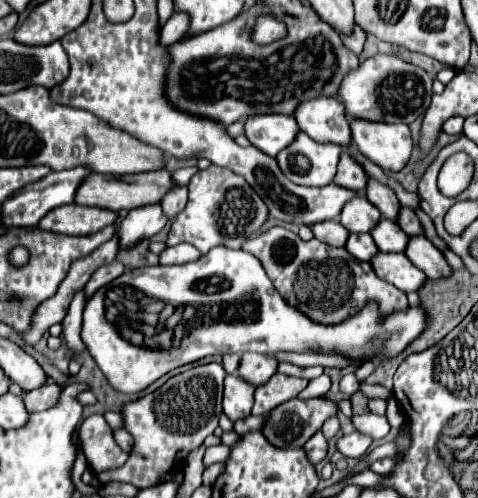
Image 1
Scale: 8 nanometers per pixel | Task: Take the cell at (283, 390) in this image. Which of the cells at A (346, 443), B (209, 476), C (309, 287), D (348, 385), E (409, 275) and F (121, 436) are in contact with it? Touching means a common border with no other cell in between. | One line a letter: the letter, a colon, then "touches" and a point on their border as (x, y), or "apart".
A: apart
B: apart
C: apart
D: apart
E: apart
F: apart

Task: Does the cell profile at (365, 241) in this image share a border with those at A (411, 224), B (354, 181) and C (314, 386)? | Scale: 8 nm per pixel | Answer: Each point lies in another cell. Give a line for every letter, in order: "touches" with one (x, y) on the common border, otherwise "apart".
A: apart
B: apart
C: apart

